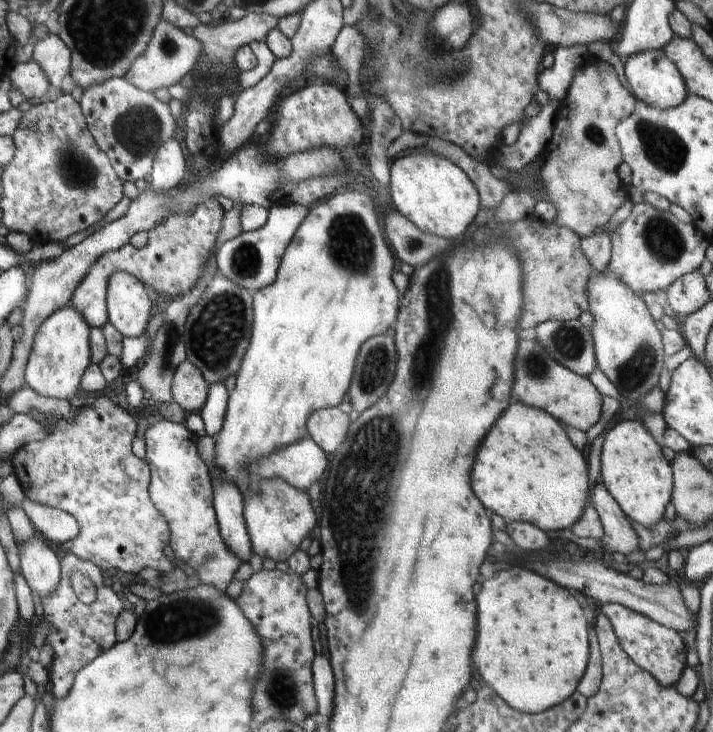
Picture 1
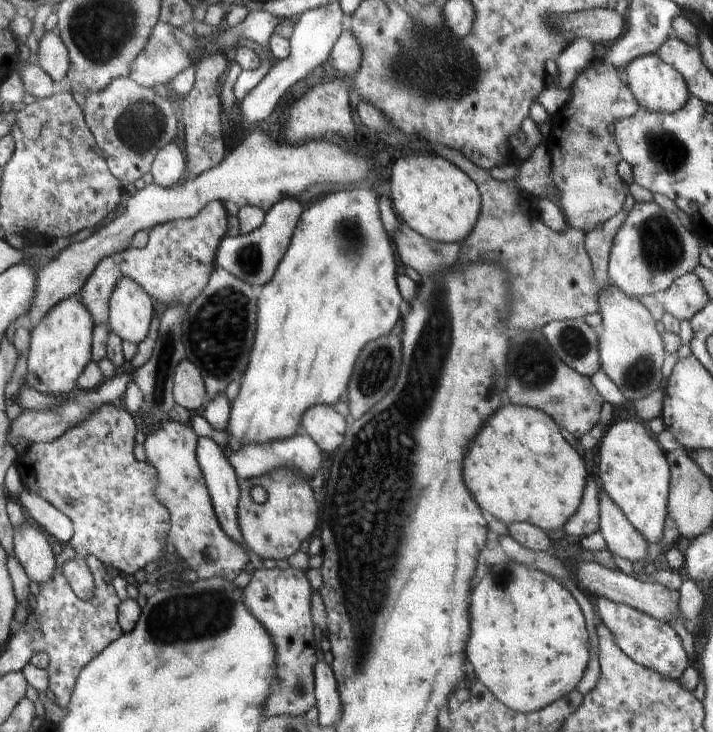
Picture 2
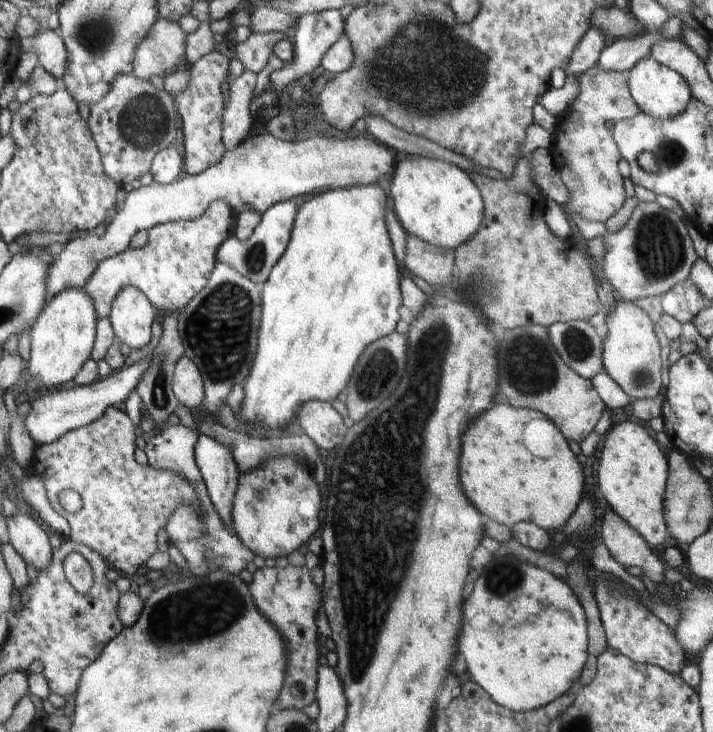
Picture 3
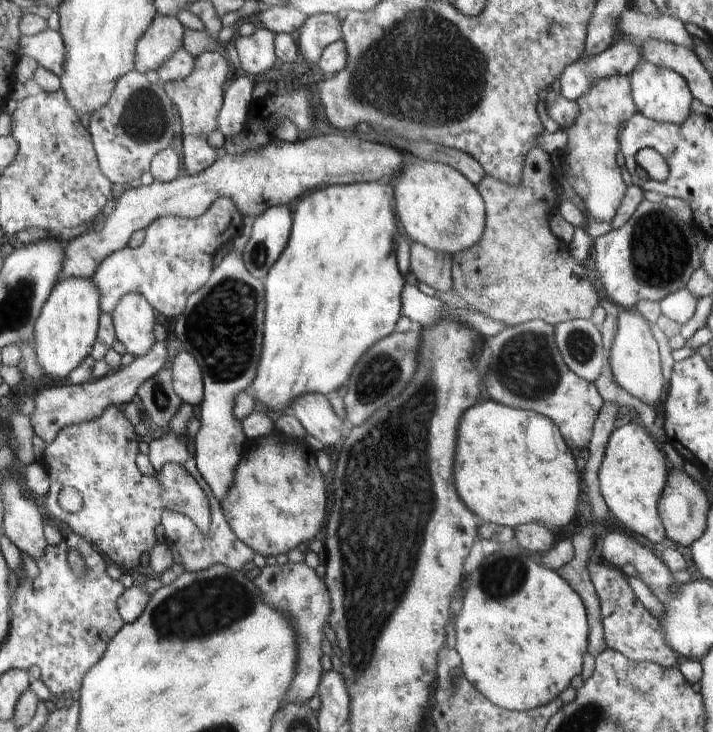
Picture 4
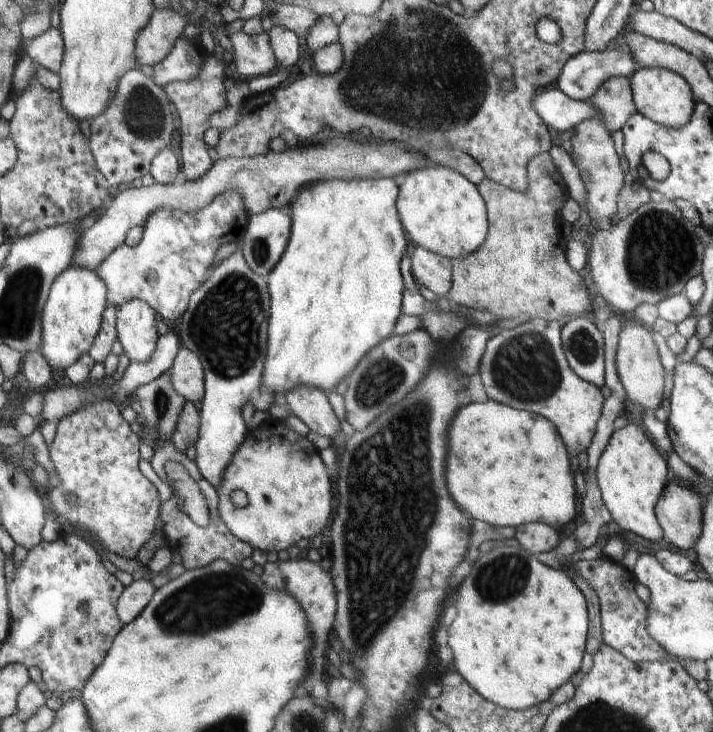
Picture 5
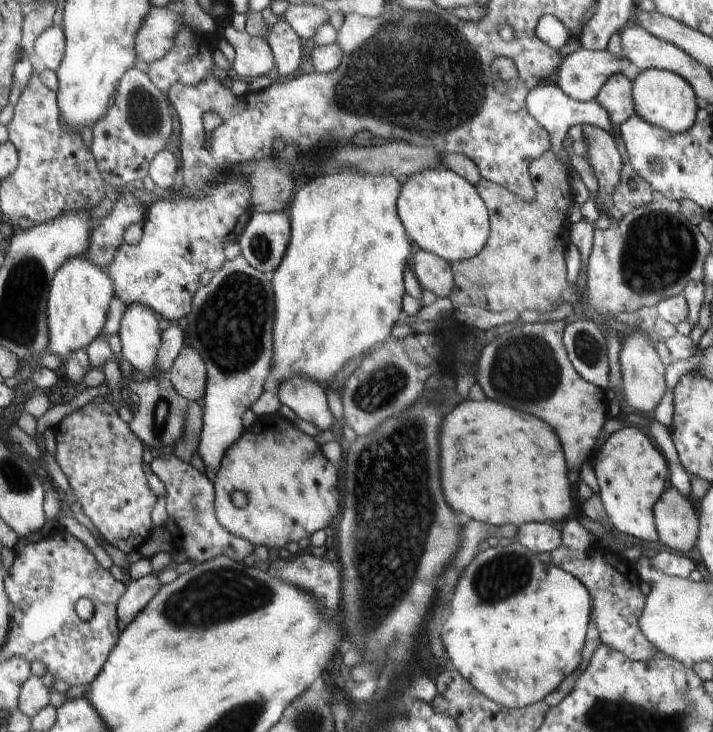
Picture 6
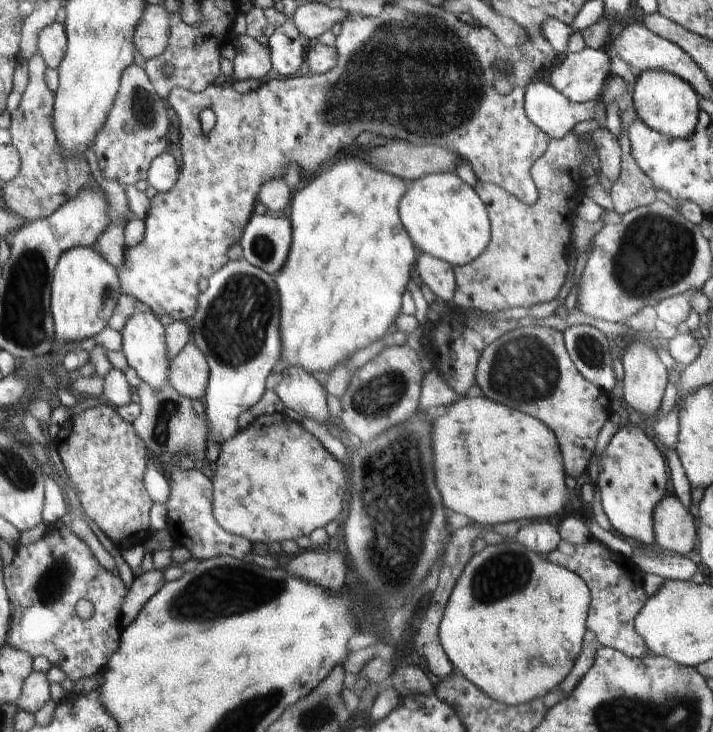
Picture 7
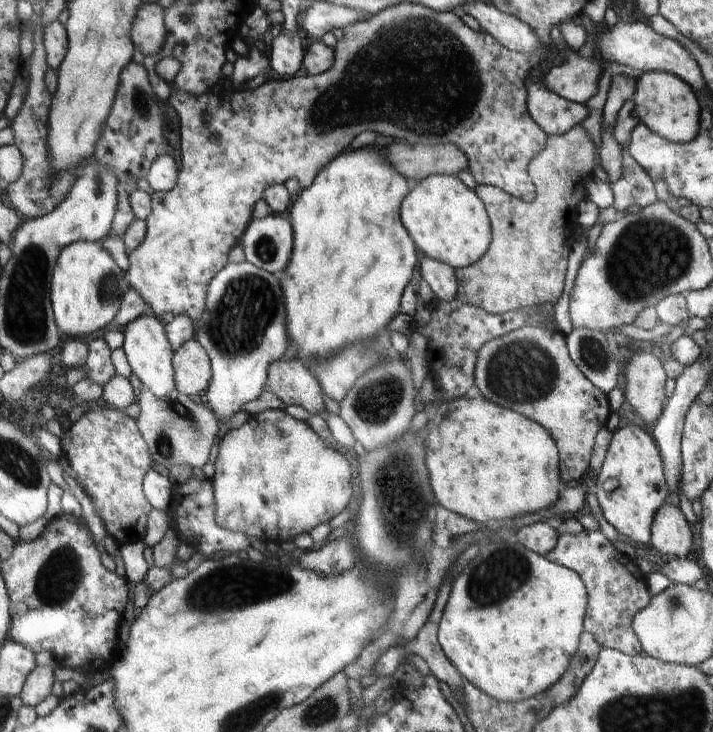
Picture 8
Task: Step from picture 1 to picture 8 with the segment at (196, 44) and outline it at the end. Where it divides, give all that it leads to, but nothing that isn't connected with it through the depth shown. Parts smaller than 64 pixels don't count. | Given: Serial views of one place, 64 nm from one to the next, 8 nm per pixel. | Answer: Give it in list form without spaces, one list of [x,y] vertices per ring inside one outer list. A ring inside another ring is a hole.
[[[158,3],[140,4],[130,28],[133,46],[142,54],[156,54],[164,46],[166,24],[164,8]]]

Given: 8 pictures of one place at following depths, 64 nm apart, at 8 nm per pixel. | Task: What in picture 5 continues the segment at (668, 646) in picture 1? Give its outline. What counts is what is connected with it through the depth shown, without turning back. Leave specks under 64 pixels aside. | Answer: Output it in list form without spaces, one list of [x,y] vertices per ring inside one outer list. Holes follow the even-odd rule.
[[[603,554],[596,560],[564,560],[564,569],[574,570],[576,574],[582,574],[590,582],[590,586],[596,590],[596,596],[600,602],[600,618],[603,643],[617,650],[626,658],[635,663],[646,661],[664,662],[671,658],[668,652],[654,640],[646,628],[646,604],[638,598],[634,586],[636,578],[632,572],[628,572],[624,565],[605,557]]]

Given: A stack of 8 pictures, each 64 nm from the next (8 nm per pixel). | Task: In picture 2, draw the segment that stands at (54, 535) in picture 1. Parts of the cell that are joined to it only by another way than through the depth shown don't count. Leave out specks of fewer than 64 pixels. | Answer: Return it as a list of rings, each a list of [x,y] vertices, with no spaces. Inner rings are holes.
[[[25,483],[20,496],[22,504],[28,510],[32,521],[38,522],[63,545],[69,545],[75,536],[75,525],[64,512],[61,512],[43,498],[38,492],[32,491],[31,484]]]

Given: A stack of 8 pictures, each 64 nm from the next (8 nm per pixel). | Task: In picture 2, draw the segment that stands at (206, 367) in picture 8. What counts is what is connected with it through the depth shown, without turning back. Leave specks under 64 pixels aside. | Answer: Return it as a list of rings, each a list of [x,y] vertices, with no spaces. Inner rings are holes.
[[[183,360],[178,366],[174,395],[178,404],[191,413],[200,412],[208,404],[204,376],[190,360]]]

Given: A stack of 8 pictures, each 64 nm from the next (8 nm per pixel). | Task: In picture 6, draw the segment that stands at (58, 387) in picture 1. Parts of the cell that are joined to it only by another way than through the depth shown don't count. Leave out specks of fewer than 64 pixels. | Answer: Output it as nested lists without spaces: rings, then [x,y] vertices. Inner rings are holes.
[[[86,255],[70,258],[53,280],[49,302],[49,351],[62,358],[65,365],[71,354],[88,348],[104,332],[109,322],[110,306],[116,298],[116,284],[108,270],[96,266]]]

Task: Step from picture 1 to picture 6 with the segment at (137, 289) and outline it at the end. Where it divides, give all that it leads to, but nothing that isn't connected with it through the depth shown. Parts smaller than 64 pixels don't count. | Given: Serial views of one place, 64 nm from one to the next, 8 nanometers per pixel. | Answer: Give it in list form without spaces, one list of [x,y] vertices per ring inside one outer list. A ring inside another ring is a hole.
[[[140,302],[128,305],[120,320],[118,336],[121,356],[146,376],[154,377],[162,338],[160,326],[150,308]]]

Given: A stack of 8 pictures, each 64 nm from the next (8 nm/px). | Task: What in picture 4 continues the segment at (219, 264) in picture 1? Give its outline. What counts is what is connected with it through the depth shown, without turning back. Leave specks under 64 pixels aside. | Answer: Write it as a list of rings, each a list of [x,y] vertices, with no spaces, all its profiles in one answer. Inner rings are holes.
[[[288,205],[274,206],[256,215],[252,234],[242,250],[242,262],[254,278],[262,281],[289,241],[293,212]]]

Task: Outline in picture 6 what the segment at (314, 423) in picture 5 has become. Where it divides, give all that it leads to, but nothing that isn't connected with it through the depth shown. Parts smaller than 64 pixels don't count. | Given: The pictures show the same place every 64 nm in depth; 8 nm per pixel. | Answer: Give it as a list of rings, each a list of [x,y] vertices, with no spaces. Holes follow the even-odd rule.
[[[294,376],[294,378],[286,380],[284,384],[279,384],[278,392],[281,404],[286,404],[298,418],[306,420],[312,426],[316,426],[320,432],[333,429],[334,416],[332,416],[332,412],[328,407],[325,386],[310,380],[310,378],[304,378],[304,376]]]

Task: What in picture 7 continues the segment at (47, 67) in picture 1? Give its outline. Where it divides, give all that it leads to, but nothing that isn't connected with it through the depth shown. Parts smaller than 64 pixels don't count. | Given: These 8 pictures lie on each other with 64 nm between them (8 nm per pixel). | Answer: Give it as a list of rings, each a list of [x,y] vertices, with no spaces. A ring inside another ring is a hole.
[[[55,22],[40,35],[39,51],[42,52],[48,68],[59,70],[69,50],[67,25]]]

